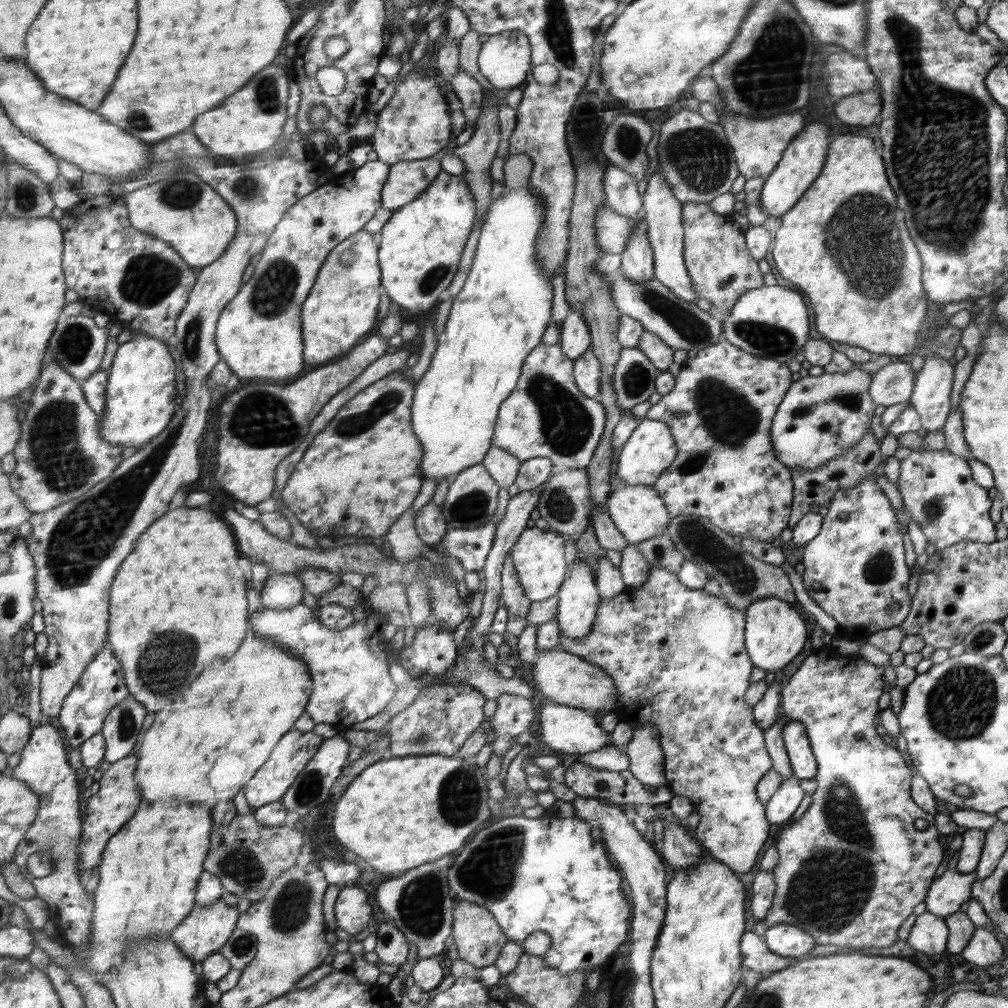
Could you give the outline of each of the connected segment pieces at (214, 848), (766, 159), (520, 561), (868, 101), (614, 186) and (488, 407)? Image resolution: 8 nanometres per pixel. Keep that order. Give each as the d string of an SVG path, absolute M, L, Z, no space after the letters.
M252 813L239 814L229 824L216 824L206 868L223 879L226 891L247 905L261 900L273 882L296 864L296 858L304 844L302 840L304 836L298 832L298 828L266 826L260 824Z
M730 113L721 122L728 143L734 148L740 175L745 179L766 178L780 162L788 144L796 138L798 132L803 132L804 128L804 118L794 113L779 114L770 118L752 118L748 115Z
M527 528L510 552L523 590L531 602L546 601L555 596L566 578L568 564L564 560L564 538L554 532L542 532L540 528Z
M870 89L841 97L834 110L836 110L836 116L846 124L868 126L880 118L883 110L882 93L876 89Z
M616 165L607 166L603 176L603 190L606 192L606 202L612 210L626 215L632 224L643 220L643 202L639 195L636 179Z
M527 186L520 188L505 188L501 197L496 199L489 206L486 221L482 225L480 238L478 240L477 249L474 260L472 262L472 269L468 274L463 288L454 297L454 302L445 324L444 331L437 336L436 352L433 354L430 366L424 373L424 376L419 380L420 386L416 387L416 406L411 406L411 418L416 418L416 436L420 438L420 442L424 442L424 477L426 479L441 480L450 476L450 474L458 474L469 466L474 466L476 463L481 463L484 457L487 456L488 449L492 447L493 433L496 429L496 424L499 416L499 408L502 401L508 398L508 395L514 390L517 385L519 376L521 375L522 365L528 353L540 344L540 338L548 326L551 319L553 288L550 277L545 274L543 266L539 264L539 258L535 257L535 248L538 244L539 232L543 228L543 220L545 217L545 204L543 198L539 198L531 192Z

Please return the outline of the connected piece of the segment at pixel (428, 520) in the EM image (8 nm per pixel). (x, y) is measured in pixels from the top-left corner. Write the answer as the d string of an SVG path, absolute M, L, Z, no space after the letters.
M433 497L428 501L428 504L424 505L422 510L418 511L418 515L414 517L414 526L418 536L428 546L438 544L440 540L443 540L444 534L446 534L444 516L440 514L438 506L433 503Z

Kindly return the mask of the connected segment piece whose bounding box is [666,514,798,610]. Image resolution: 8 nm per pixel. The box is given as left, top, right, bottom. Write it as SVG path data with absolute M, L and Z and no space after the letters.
M682 514L671 518L666 533L685 560L700 564L711 578L716 577L720 585L721 596L729 605L740 610L746 610L754 600L759 598L778 597L786 602L798 605L794 588L788 574L780 566L761 562L743 551L741 544L734 542L733 536L716 528L708 518Z

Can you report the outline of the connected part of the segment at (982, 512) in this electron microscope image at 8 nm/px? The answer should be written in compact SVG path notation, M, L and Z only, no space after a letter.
M946 448L932 451L916 451L901 461L901 471L898 480L898 490L904 499L904 507L908 510L911 520L920 525L928 544L936 547L937 551L948 549L961 541L991 544L994 538L994 522L988 516L992 502L988 500L986 488L974 482L968 460L955 456Z

